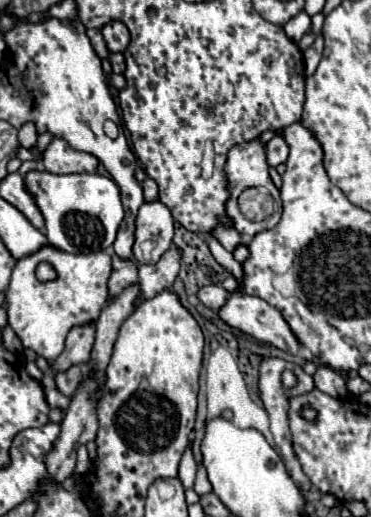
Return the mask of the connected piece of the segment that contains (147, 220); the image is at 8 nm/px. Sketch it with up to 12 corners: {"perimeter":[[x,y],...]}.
{"perimeter":[[151,202],[135,218],[133,256],[145,264],[141,242],[151,240],[155,264],[173,240],[173,216]]}

